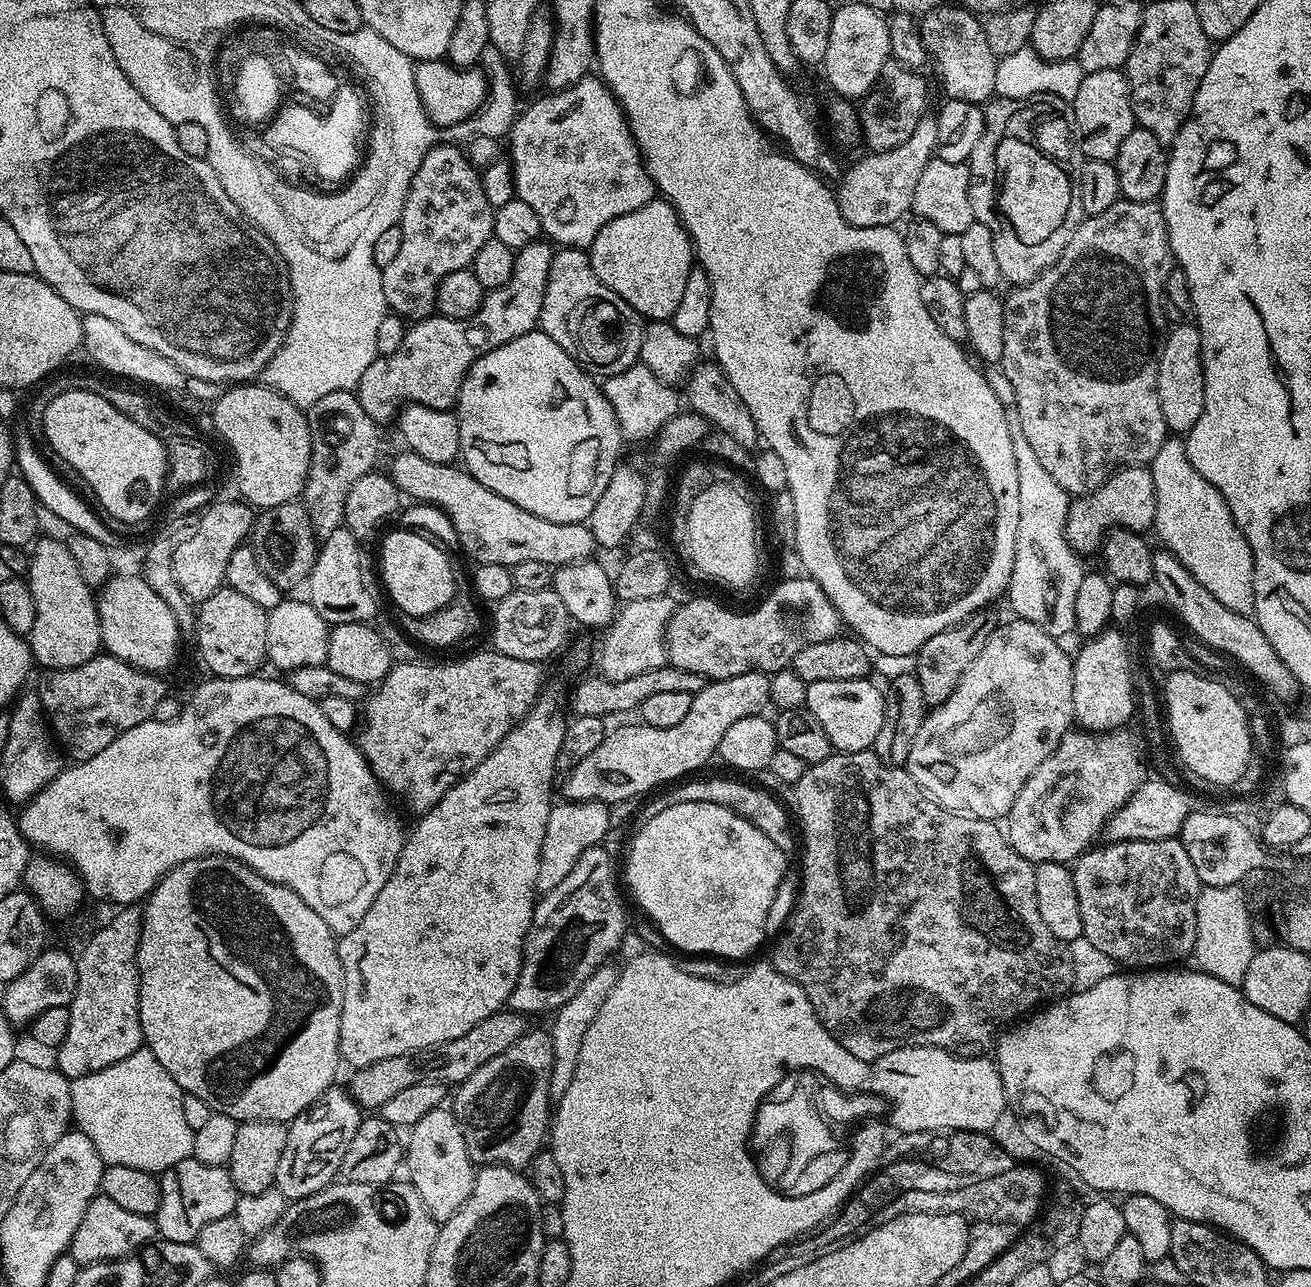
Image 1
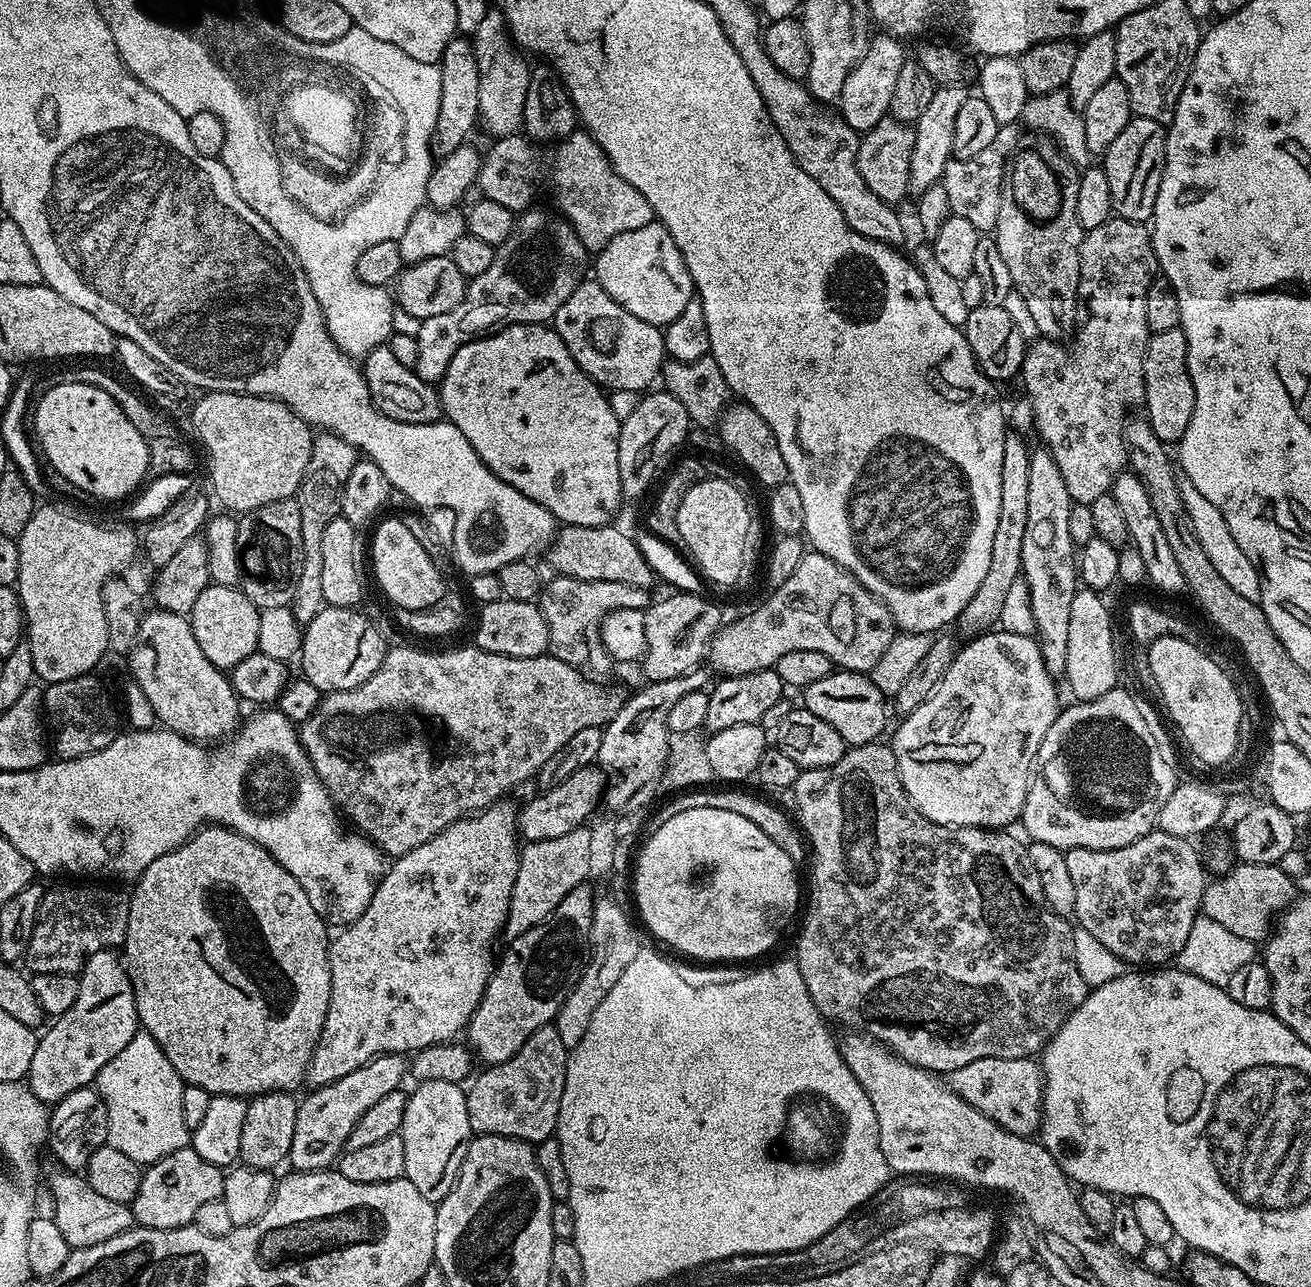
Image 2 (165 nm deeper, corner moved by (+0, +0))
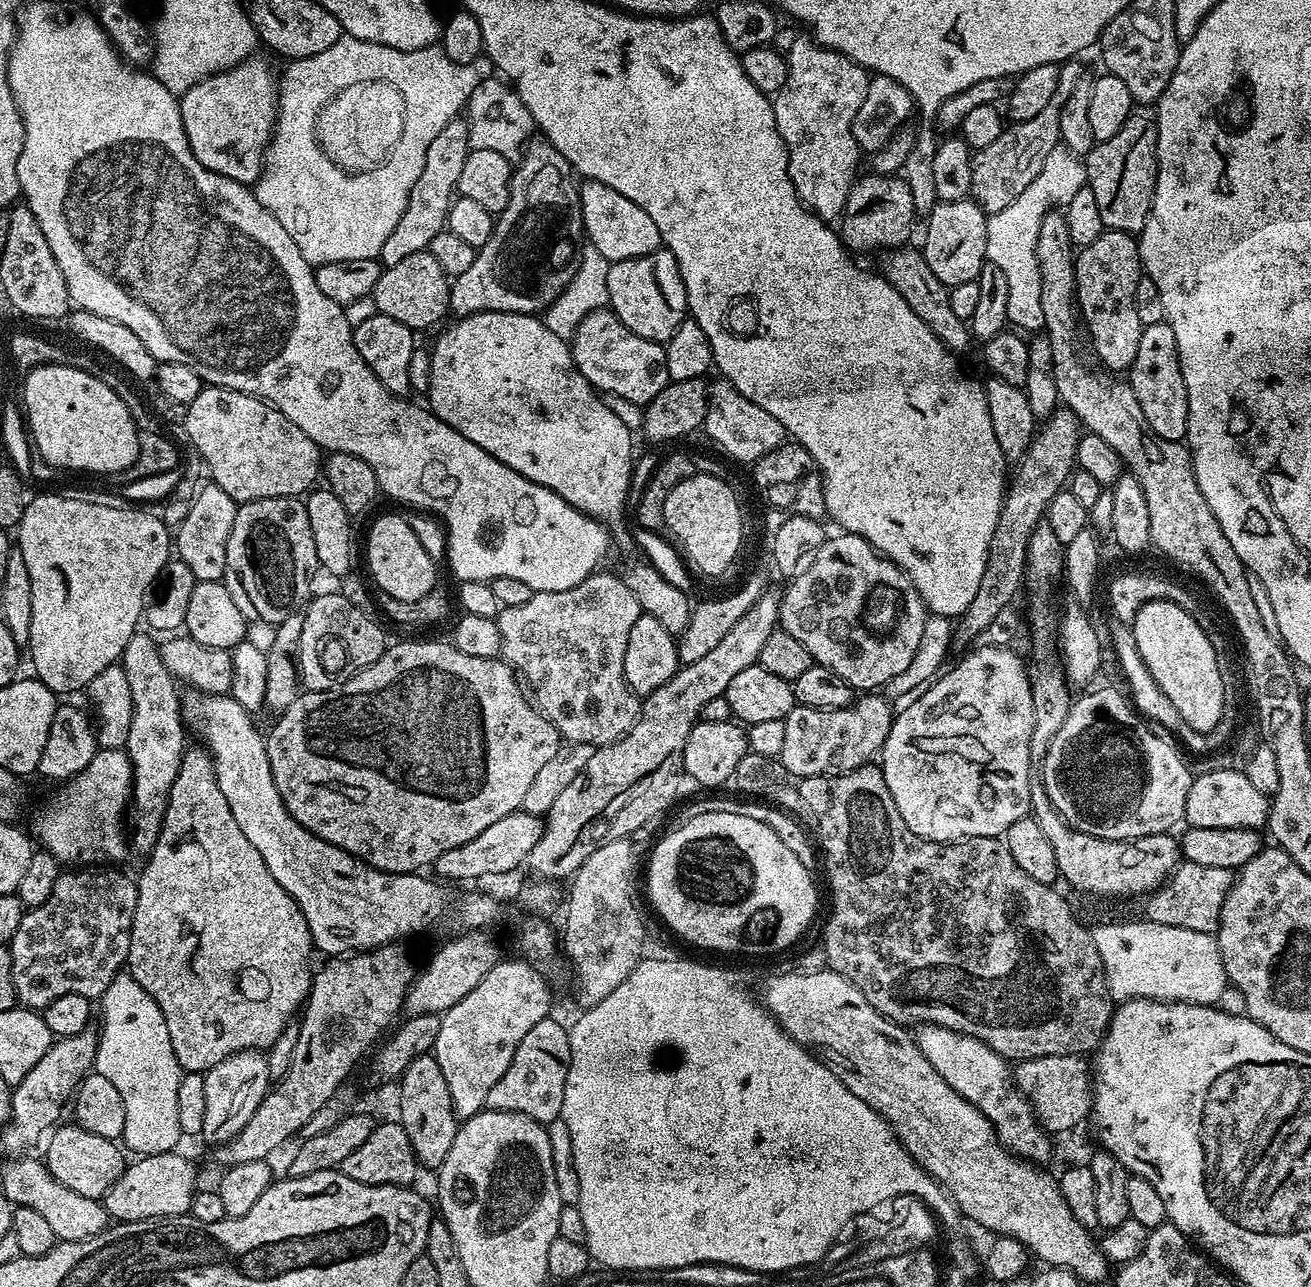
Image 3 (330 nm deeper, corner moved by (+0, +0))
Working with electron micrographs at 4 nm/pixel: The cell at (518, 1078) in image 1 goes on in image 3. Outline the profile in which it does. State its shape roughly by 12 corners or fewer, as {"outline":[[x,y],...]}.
{"outline":[[538,1022],[484,1108],[560,1119],[569,1029]]}

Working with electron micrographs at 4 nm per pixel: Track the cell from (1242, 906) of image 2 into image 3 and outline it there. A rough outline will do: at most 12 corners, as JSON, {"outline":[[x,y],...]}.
{"outline":[[1181,862],[1143,901],[1156,924],[1215,933],[1230,868]]}

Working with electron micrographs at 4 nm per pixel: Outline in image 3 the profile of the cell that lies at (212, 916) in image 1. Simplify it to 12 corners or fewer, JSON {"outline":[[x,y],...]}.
{"outline":[[185,747],[127,975],[184,1072],[267,1050],[314,945]]}

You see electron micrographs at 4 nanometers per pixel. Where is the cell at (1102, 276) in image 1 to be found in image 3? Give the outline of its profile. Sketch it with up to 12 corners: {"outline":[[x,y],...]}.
{"outline":[[1105,230],[1076,262],[1076,304],[1105,369],[1132,367],[1144,326],[1135,235]]}

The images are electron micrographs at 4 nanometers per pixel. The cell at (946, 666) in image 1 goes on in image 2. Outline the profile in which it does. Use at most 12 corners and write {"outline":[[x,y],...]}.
{"outline":[[1004,437],[1002,506],[990,570],[958,627],[975,638],[999,621],[1022,573],[1029,445]]}

